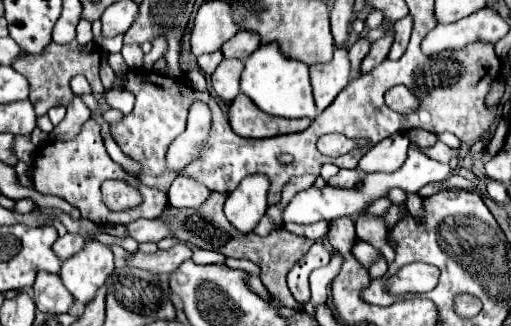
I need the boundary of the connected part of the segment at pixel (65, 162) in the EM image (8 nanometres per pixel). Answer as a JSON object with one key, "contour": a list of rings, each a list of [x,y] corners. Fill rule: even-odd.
{"contour":[[[93,118],[87,120],[87,124],[83,124],[81,132],[73,140],[47,140],[43,146],[39,146],[35,162],[33,162],[33,186],[41,194],[59,196],[59,198],[67,200],[71,206],[75,206],[81,212],[83,218],[89,218],[91,222],[129,224],[129,222],[135,222],[137,218],[159,218],[163,214],[163,210],[167,208],[167,194],[165,192],[145,186],[135,176],[129,176],[127,172],[123,172],[121,166],[117,166],[109,158],[109,154],[103,146],[101,128]],[[107,178],[127,180],[127,182],[135,184],[135,188],[139,188],[139,192],[143,194],[143,204],[135,210],[111,212],[101,202],[101,190],[99,190],[103,180],[107,180]]]}

